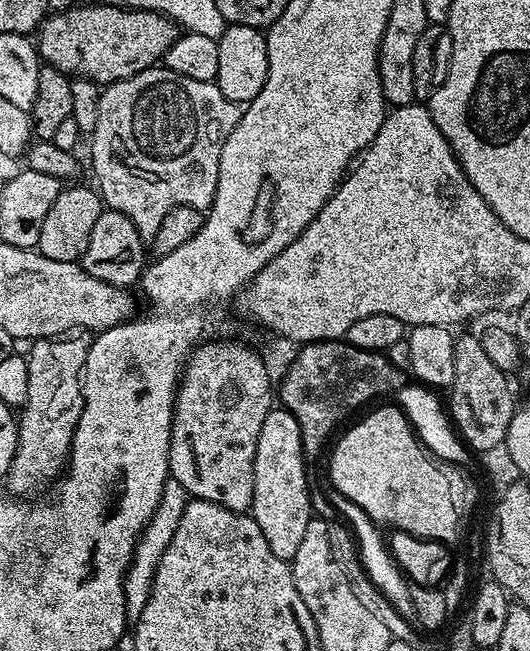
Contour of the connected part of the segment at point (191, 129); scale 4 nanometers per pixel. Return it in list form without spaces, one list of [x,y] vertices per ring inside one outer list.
[[[163,66],[147,68],[130,78],[122,78],[107,85],[100,93],[98,120],[90,135],[90,141],[92,141],[92,172],[96,175],[94,184],[100,193],[101,201],[111,211],[126,214],[126,218],[130,218],[130,222],[134,222],[138,234],[146,242],[152,242],[152,239],[159,234],[160,227],[163,226],[168,212],[174,211],[175,208],[180,208],[183,204],[189,204],[190,207],[201,208],[201,210],[211,208],[212,199],[218,186],[218,162],[222,158],[222,146],[226,142],[226,138],[230,138],[230,130],[234,130],[234,126],[238,126],[241,111],[241,105],[235,104],[230,98],[226,98],[214,82],[197,82],[194,78],[182,78],[182,74],[174,74],[174,70]]]

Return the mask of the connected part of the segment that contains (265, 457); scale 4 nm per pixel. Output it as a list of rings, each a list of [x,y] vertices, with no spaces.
[[[283,406],[273,407],[266,414],[266,422],[262,422],[262,434],[258,434],[258,446],[254,454],[254,498],[250,515],[258,522],[258,530],[262,530],[270,550],[274,550],[278,558],[289,562],[294,554],[298,554],[298,546],[306,534],[306,526],[314,519],[312,503],[308,497],[310,472],[304,468],[304,457],[302,438],[294,414],[290,414]]]

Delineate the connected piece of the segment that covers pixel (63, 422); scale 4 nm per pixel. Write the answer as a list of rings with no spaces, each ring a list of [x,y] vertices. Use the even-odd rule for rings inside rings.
[[[72,338],[38,340],[26,355],[26,402],[18,412],[18,442],[6,477],[16,494],[36,494],[65,471],[72,454],[72,439],[84,409],[84,363],[88,344]],[[56,476],[56,477],[55,477]],[[37,491],[37,492],[36,492]]]

